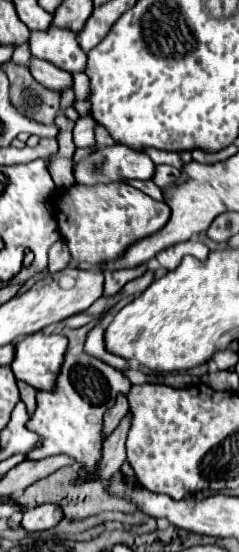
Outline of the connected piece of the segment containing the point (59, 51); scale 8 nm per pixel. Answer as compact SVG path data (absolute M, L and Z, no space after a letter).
M53 25L45 31L31 31L29 47L33 57L51 61L69 73L85 69L87 55L85 51L81 51L77 35L73 35L71 31Z

